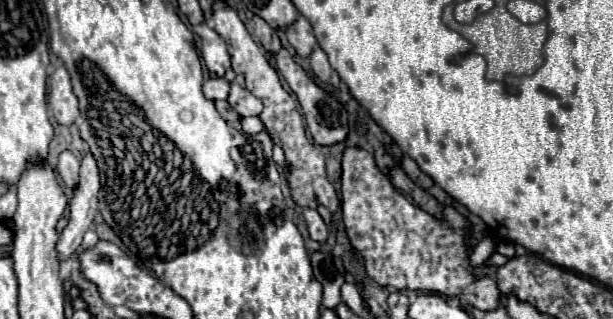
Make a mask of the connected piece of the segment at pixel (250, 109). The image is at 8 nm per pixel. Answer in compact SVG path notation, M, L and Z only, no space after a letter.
M231 84L231 106L239 116L259 116L261 114L261 100L257 100L247 88L241 88L239 84Z

